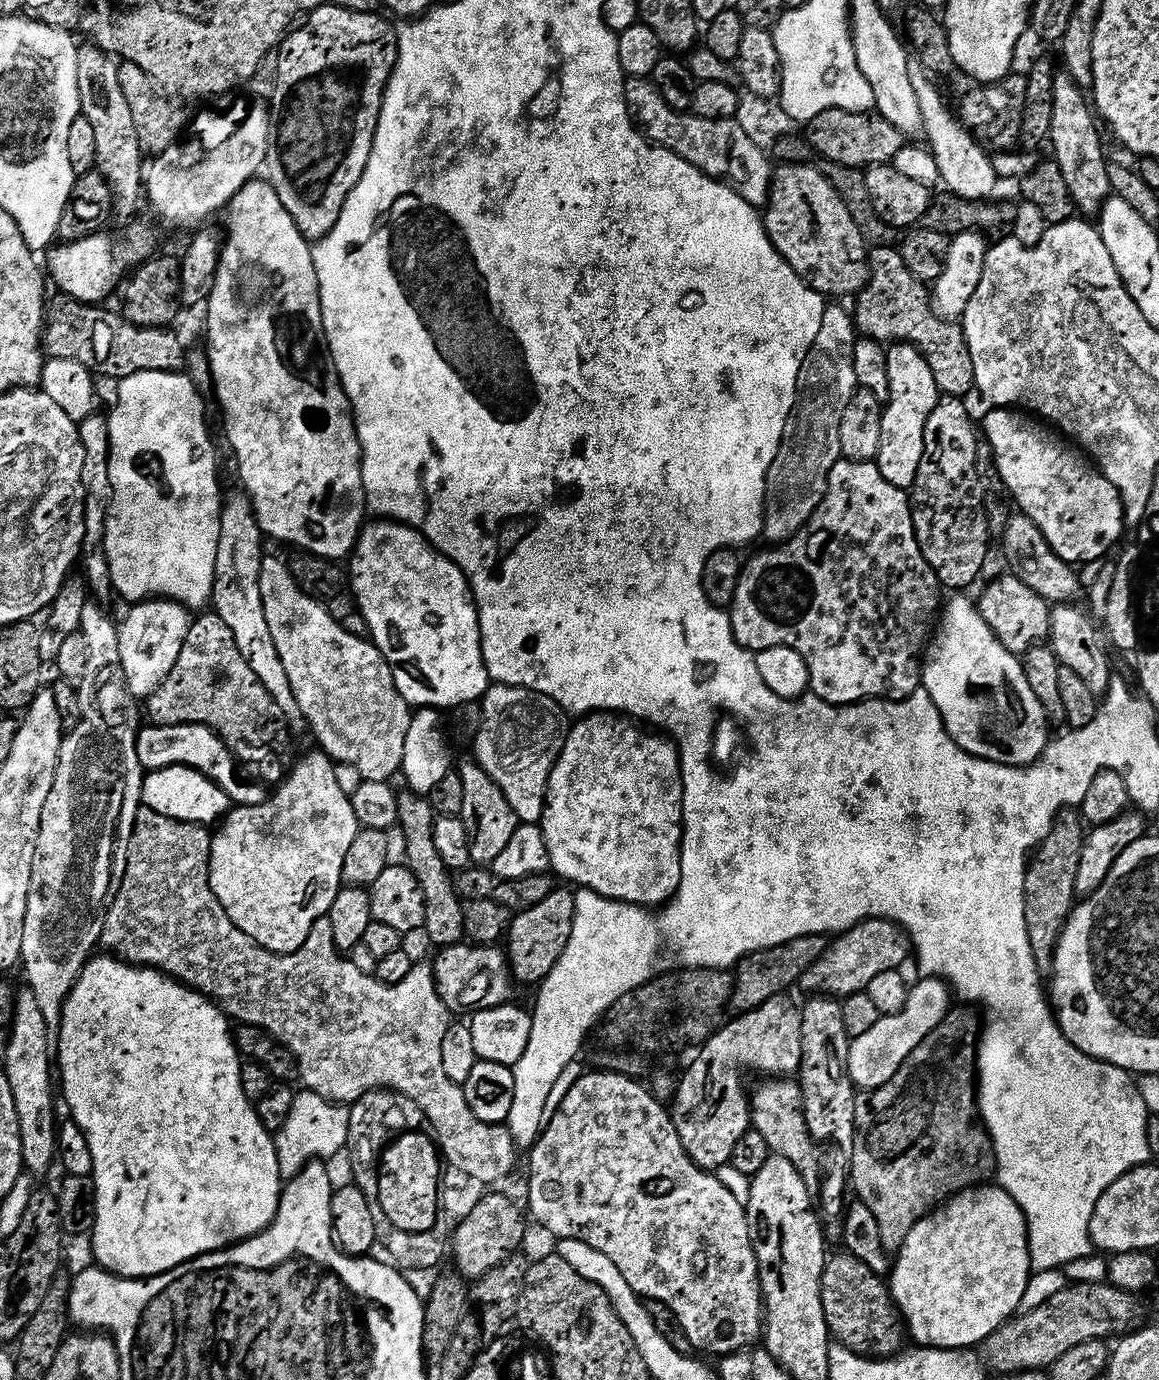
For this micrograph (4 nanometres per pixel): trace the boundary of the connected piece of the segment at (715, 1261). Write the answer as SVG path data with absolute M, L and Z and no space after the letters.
M611 1071L592 1072L589 1076L584 1076L568 1093L564 1096L564 1101L560 1104L560 1109L556 1113L551 1113L550 1119L547 1121L546 1127L541 1131L540 1137L536 1140L536 1145L530 1149L530 1156L532 1161L528 1164L528 1204L526 1203L527 1211L545 1228L548 1232L553 1232L556 1238L560 1240L581 1240L586 1242L594 1250L598 1250L602 1254L606 1254L606 1258L610 1258L610 1262L614 1262L614 1266L618 1268L622 1274L622 1278L626 1278L626 1282L635 1290L637 1296L643 1298L645 1301L657 1300L660 1304L665 1304L666 1307L672 1311L674 1319L680 1323L680 1328L684 1331L684 1336L697 1348L700 1352L709 1352L715 1358L723 1358L730 1356L734 1352L742 1352L753 1347L752 1344L761 1339L762 1336L762 1297L760 1295L760 1276L758 1274L758 1266L756 1265L756 1255L754 1254L754 1246L750 1242L750 1230L748 1229L748 1214L745 1205L738 1202L738 1198L734 1198L734 1194L730 1194L730 1190L726 1190L726 1186L722 1186L719 1175L713 1174L711 1171L700 1168L693 1162L686 1154L686 1150L682 1146L682 1142L678 1138L678 1130L674 1126L671 1115L666 1111L665 1105L657 1100L652 1095L647 1087L644 1088L639 1084L639 1079L625 1076L623 1074L613 1074Z

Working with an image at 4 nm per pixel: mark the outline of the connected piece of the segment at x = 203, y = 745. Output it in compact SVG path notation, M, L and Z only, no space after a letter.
M183 724L182 726L155 726L141 727L136 733L136 753L138 762L146 770L157 768L192 768L200 772L208 780L212 780L224 793L233 805L253 808L268 801L269 789L264 789L263 783L247 784L236 773L238 761L232 751L225 746L223 740L210 728L200 724Z

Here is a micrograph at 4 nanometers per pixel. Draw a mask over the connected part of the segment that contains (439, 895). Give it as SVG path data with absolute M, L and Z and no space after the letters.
M411 790L401 791L398 795L398 832L404 835L404 856L406 866L416 875L416 881L420 883L420 889L424 895L424 927L423 935L428 935L428 940L432 944L437 944L440 950L450 948L454 944L461 943L465 939L464 934L464 910L462 897L454 883L453 877L448 871L448 867L442 862L438 855L438 846L434 846L434 826L438 817L436 811L432 809L431 799L427 795L419 794Z

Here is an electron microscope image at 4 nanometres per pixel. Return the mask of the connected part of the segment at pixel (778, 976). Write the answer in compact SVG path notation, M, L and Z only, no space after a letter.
M804 936L794 939L780 947L768 949L765 952L756 952L754 955L741 960L737 965L734 978L735 986L729 1004L731 1017L744 1016L767 1001L777 999L783 995L792 984L793 986L804 976L806 970L824 956L827 948L827 939L823 936Z

